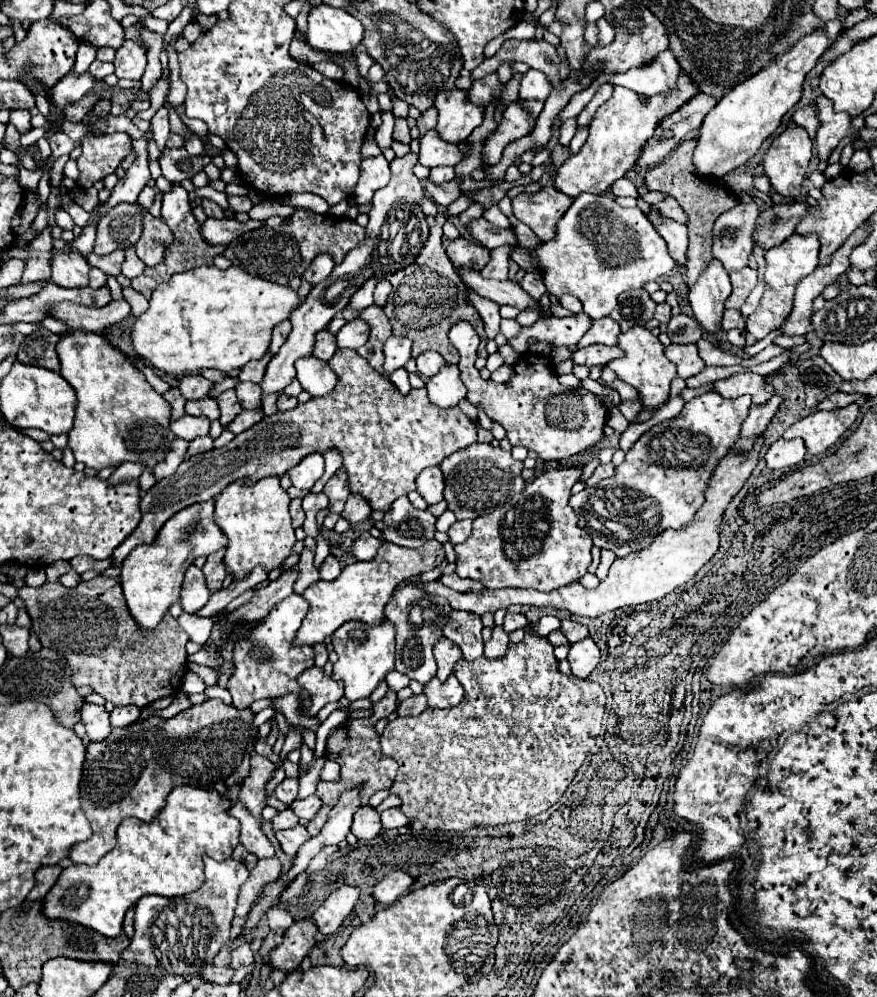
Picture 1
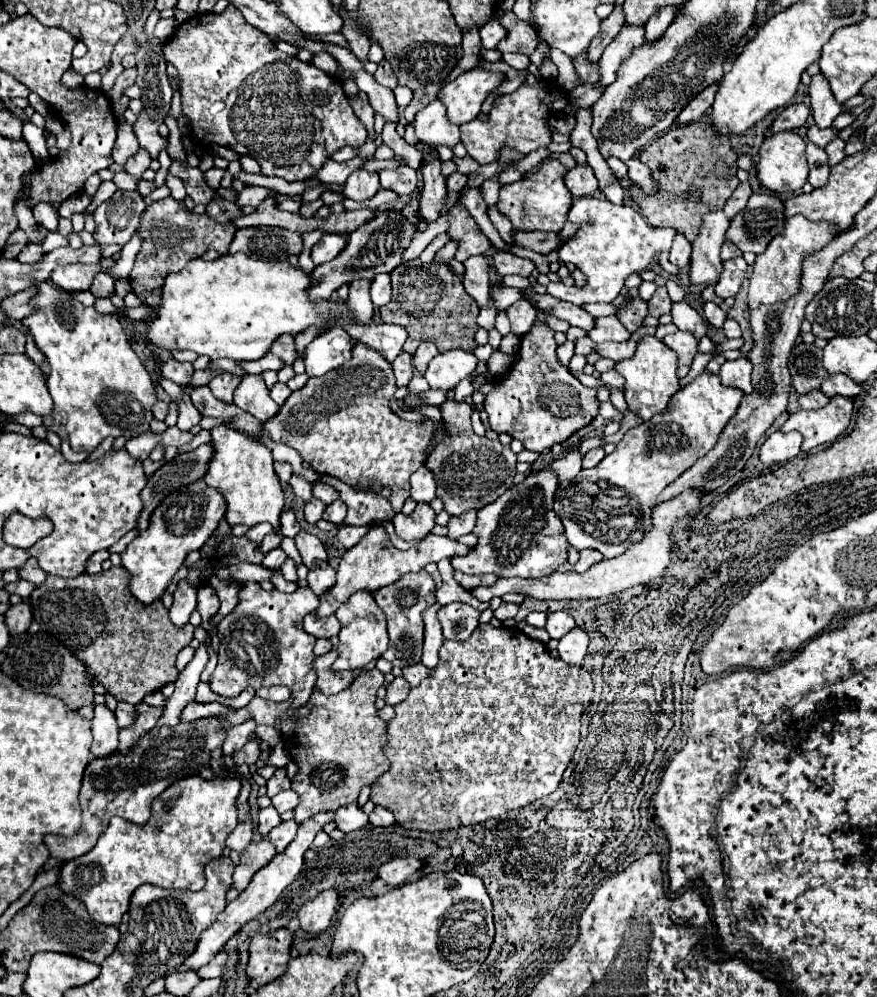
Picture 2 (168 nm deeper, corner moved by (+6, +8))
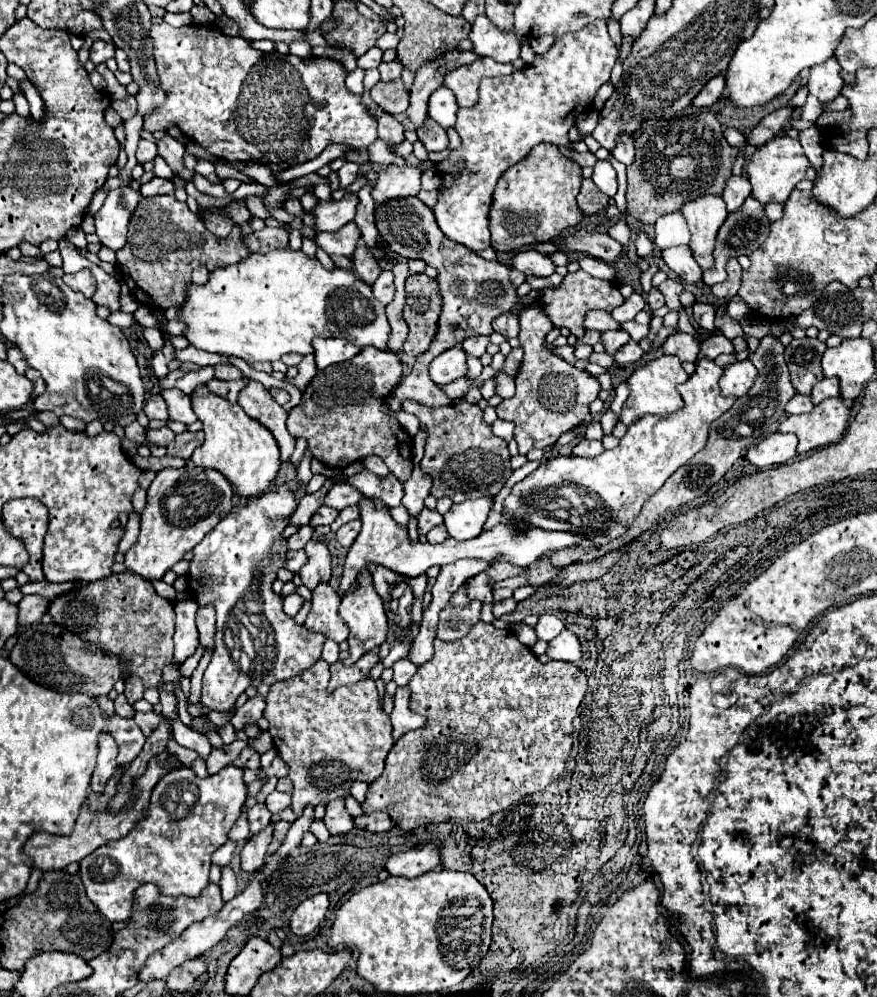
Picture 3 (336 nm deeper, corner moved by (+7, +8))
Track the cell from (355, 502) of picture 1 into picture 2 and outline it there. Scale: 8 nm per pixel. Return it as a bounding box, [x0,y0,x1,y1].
[323,499,347,525]

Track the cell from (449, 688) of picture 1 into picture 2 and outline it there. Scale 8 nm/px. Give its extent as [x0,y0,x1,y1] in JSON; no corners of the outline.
[403,663,431,687]

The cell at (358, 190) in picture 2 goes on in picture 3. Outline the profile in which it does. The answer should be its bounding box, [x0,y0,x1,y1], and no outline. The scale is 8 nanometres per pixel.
[312,193,358,233]

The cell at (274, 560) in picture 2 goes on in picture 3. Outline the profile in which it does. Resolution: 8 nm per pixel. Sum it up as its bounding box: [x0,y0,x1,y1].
[286,549,308,573]

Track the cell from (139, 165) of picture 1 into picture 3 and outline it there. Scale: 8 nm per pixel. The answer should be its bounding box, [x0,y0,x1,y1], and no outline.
[136,139,156,163]

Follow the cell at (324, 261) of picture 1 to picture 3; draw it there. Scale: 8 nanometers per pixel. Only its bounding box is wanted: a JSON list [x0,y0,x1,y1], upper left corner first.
[316,223,360,257]

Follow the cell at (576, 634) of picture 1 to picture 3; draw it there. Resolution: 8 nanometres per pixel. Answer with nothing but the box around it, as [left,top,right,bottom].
[534,613,564,641]

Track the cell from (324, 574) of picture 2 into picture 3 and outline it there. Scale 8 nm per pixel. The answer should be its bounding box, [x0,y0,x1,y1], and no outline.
[306,583,348,643]

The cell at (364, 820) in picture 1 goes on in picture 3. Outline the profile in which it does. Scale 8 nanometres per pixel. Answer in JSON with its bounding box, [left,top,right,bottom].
[324,799,354,835]

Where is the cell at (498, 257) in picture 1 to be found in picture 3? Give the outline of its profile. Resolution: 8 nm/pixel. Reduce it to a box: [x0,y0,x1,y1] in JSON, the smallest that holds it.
[512,249,556,277]

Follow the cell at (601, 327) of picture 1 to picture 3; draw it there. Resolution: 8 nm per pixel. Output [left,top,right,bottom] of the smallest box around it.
[602,329,630,355]

